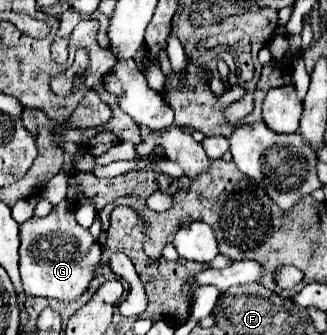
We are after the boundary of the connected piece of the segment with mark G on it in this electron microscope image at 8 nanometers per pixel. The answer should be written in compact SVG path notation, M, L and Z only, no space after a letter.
M69 202L53 206L45 218L29 218L19 230L19 270L27 296L45 296L55 300L77 300L93 282L101 266L101 244L75 220L75 208Z

